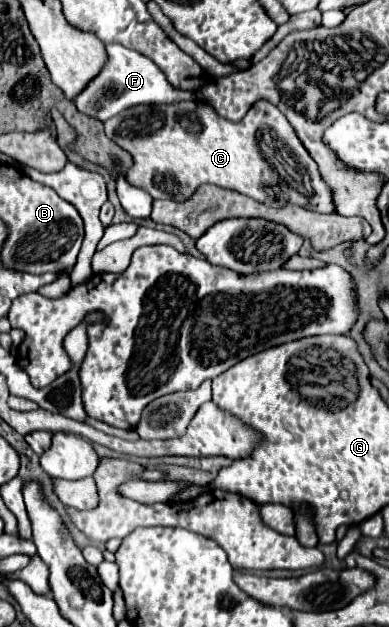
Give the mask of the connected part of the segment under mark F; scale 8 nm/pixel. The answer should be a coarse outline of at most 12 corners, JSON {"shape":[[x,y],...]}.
{"shape":[[121,44],[75,98],[105,122],[137,104],[195,98],[161,68]]}

